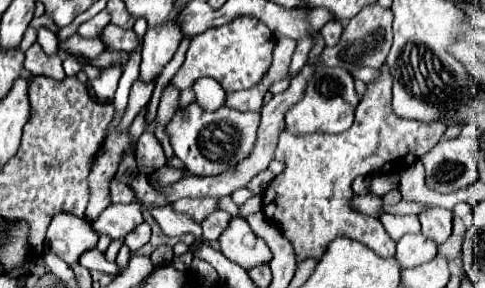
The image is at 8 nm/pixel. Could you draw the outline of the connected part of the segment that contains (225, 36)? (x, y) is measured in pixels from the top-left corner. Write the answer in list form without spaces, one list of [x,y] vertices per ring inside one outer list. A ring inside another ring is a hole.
[[[235,17],[233,21],[211,27],[205,33],[199,33],[191,39],[187,59],[173,77],[173,85],[177,89],[189,89],[201,77],[215,79],[227,93],[255,87],[271,67],[275,37],[265,23],[257,17]]]

